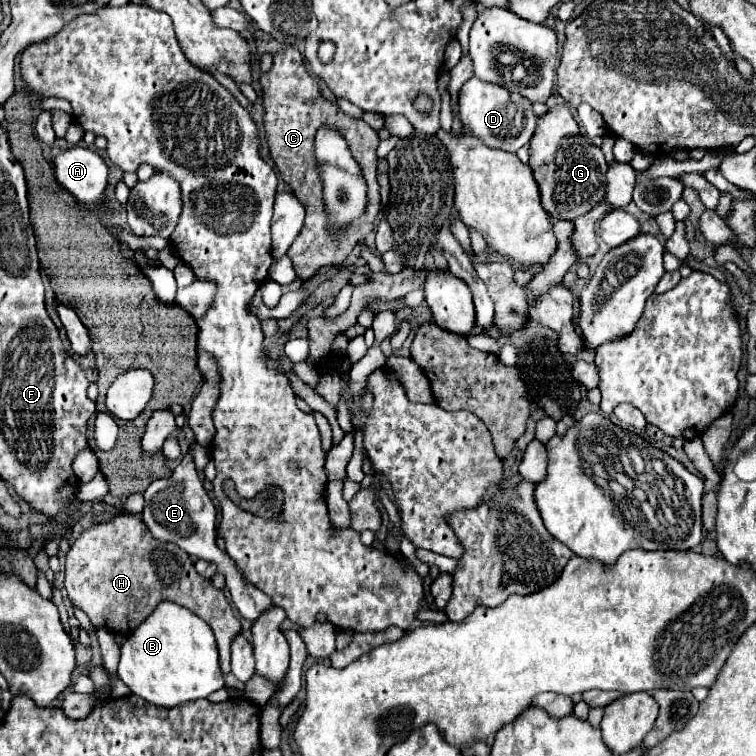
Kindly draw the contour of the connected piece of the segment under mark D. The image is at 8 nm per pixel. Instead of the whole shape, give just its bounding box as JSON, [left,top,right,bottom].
[459,77,537,153]

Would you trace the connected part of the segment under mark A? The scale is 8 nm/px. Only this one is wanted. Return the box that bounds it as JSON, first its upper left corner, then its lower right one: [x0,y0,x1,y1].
[53,147,107,207]

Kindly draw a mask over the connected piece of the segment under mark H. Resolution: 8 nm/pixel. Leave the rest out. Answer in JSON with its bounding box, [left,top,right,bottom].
[65,515,241,675]

